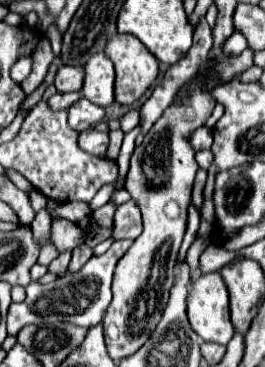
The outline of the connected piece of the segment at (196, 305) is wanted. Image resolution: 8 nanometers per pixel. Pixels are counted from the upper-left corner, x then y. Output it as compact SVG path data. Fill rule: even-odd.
M219 271L201 275L193 281L187 297L191 327L203 341L227 345L235 333L229 319L229 293Z

